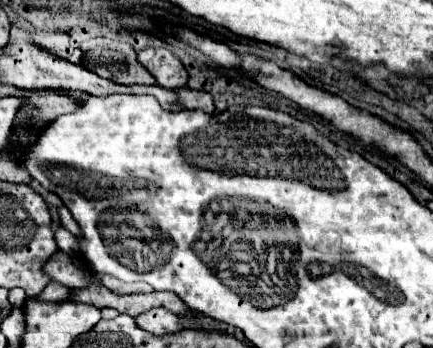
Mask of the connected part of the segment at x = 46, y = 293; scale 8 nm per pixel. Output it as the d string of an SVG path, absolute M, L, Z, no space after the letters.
M51 281L37 299L41 299L41 301L65 301L69 297L71 297L71 289L69 287L57 285L55 281Z

